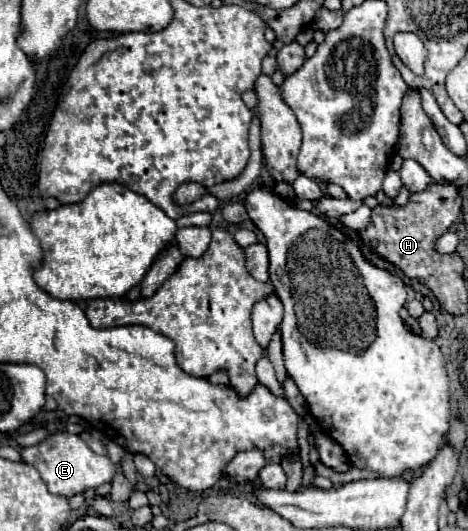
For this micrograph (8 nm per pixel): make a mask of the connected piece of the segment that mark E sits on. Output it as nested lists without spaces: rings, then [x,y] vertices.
[[[56,432],[48,436],[40,446],[24,448],[22,458],[26,464],[32,464],[40,472],[42,480],[46,482],[52,494],[66,498],[72,498],[74,494],[82,494],[88,488],[98,488],[100,484],[110,482],[114,476],[114,464],[108,456],[98,456],[86,446],[86,442],[80,436],[68,432]]]

